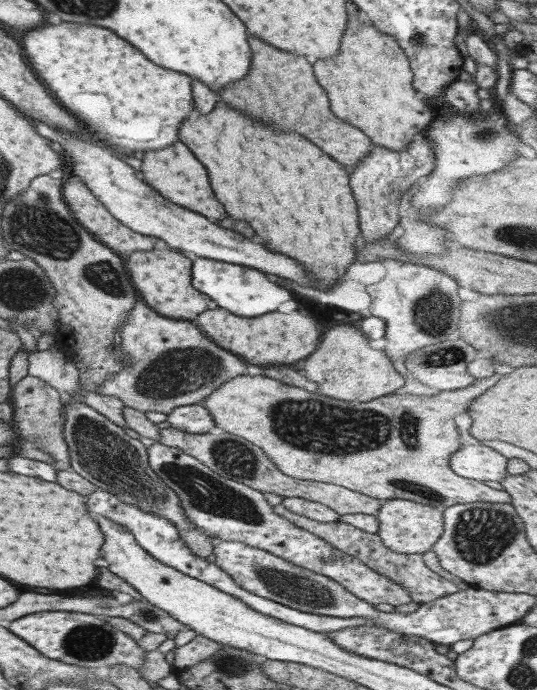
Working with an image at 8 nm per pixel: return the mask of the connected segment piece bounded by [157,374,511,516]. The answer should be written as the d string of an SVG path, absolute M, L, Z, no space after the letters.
M264 374L251 376L240 375L223 382L212 394L208 395L201 404L203 404L208 412L212 415L215 422L214 428L210 429L204 434L190 434L182 430L178 430L172 427L162 429L160 431L161 437L159 438L158 445L172 447L182 450L186 454L197 458L202 464L205 464L210 470L217 472L220 475L228 477L234 482L240 482L246 486L250 486L254 490L260 492L272 492L272 494L278 494L283 498L303 498L304 500L310 500L312 502L319 502L332 510L338 512L338 514L370 514L377 516L378 509L387 500L390 499L404 499L419 502L423 505L428 505L441 511L447 506L453 504L470 504L474 502L490 502L496 504L511 504L511 496L505 490L497 490L491 488L483 482L478 482L472 479L465 479L458 476L451 468L450 461L452 454L454 454L458 448L458 432L456 432L456 424L454 424L454 418L462 412L469 410L471 402L478 398L480 394L484 394L488 388L492 388L502 376L500 374L494 374L490 378L484 378L484 380L474 380L472 386L466 386L466 388L460 388L460 390L454 390L452 394L450 392L442 392L438 396L430 396L430 400L426 396L414 396L414 406L412 406L412 400L408 400L406 395L392 398L388 395L375 398L368 402L346 402L344 400L336 400L324 396L321 393L310 393L306 390L297 388L296 386L290 386L286 383L274 380L267 377Z

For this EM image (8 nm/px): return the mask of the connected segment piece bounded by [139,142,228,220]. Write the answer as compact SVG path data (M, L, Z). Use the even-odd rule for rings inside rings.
M176 142L174 146L168 146L164 150L146 151L139 176L145 184L155 188L165 199L171 200L178 206L193 210L212 220L228 216L224 212L224 206L212 194L206 168L194 158L194 154L182 142Z

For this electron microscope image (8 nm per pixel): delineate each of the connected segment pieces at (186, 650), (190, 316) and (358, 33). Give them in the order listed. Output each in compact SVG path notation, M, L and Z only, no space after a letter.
M197 635L188 644L176 646L173 650L172 666L176 671L190 668L202 661L206 661L206 659L210 659L210 656L214 656L222 649L223 645L218 644L216 641Z
M150 250L150 252L134 252L126 260L126 268L130 270L132 282L140 290L144 302L158 314L171 319L185 319L192 321L200 312L208 310L210 298L200 294L190 284L190 270L193 260L190 255L178 254L172 250Z
M350 2L350 20L348 20L350 26L346 28L346 34L342 36L342 46L340 46L338 58L318 60L314 64L314 72L316 72L320 86L326 90L326 94L330 98L332 113L336 114L337 118L362 130L362 133L370 137L370 141L374 145L400 152L413 142L416 134L425 132L433 122L432 109L416 92L409 60L395 38L380 32L374 28L373 24L366 26L366 22L358 22L358 12L358 6L354 2Z

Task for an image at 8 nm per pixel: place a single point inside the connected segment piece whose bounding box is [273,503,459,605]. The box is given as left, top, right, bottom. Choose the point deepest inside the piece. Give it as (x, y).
(424, 585)

